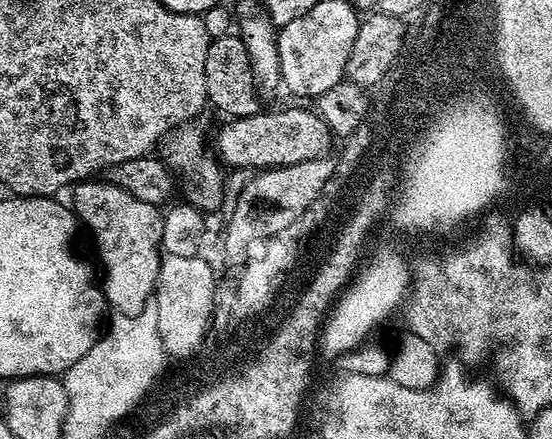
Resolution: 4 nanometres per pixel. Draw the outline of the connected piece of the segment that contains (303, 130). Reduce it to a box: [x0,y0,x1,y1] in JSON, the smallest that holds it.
[212,106,332,172]

